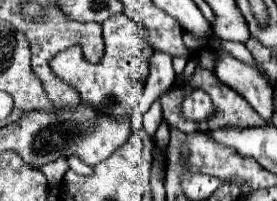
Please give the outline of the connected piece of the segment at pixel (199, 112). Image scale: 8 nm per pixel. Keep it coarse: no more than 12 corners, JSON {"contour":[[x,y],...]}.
{"contour":[[192,89],[182,101],[182,117],[206,121],[214,115],[204,89]]}

